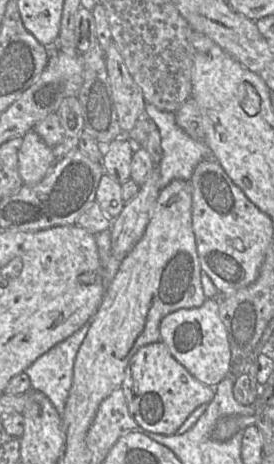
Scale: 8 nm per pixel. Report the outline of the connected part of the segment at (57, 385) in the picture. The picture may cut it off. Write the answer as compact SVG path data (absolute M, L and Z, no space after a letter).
M90 322L71 336L38 357L24 372L30 378L31 389L45 394L62 417L72 386L73 367Z

